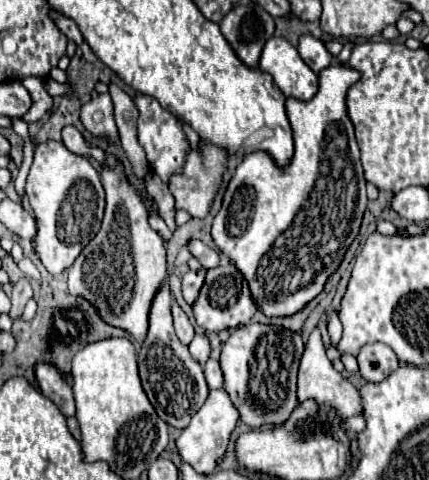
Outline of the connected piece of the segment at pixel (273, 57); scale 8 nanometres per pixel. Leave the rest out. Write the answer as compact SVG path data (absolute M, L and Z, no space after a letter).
M271 37L261 53L259 69L275 79L285 97L309 101L319 89L319 77L283 37Z

